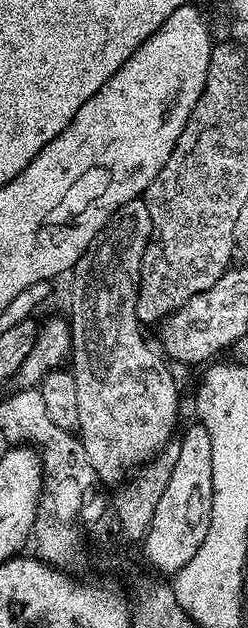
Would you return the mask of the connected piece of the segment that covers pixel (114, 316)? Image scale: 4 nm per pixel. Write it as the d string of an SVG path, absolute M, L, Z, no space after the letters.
M142 199L131 201L122 207L118 207L118 211L114 211L114 215L110 215L110 219L102 227L102 231L98 231L98 235L92 240L90 247L86 247L82 259L78 259L76 266L70 270L70 278L72 277L72 294L68 297L69 303L72 304L70 372L74 375L74 383L78 387L78 436L86 451L86 459L90 459L97 478L103 484L105 481L106 484L112 485L111 487L119 486L129 476L130 471L139 469L141 465L147 465L169 441L173 440L175 433L172 432L176 429L176 416L180 413L180 393L176 390L176 381L172 378L171 371L168 370L169 362L155 348L152 350L144 342L144 337L140 334L142 323L136 314L136 293L140 290L140 260L143 259L144 252L151 239L152 220L150 213L146 211L146 203Z

